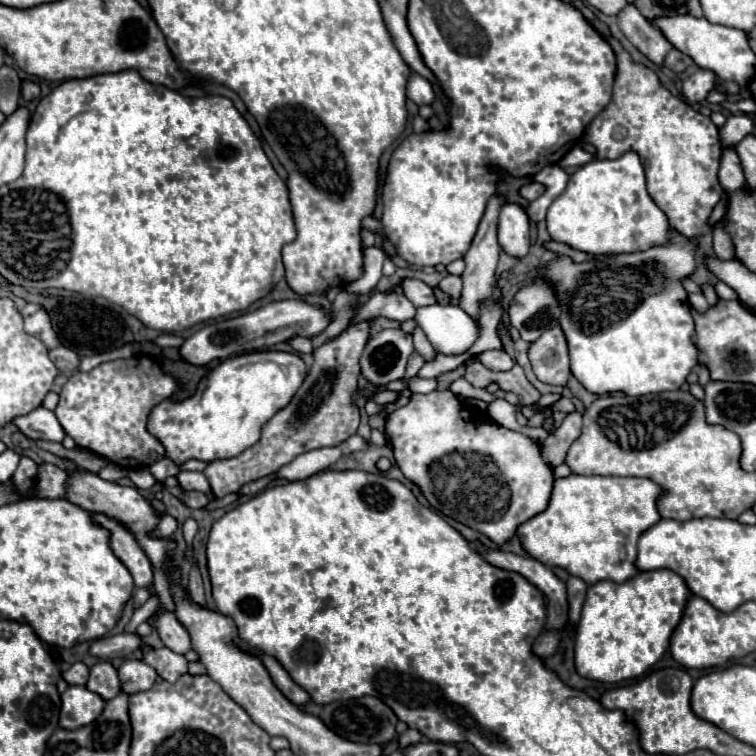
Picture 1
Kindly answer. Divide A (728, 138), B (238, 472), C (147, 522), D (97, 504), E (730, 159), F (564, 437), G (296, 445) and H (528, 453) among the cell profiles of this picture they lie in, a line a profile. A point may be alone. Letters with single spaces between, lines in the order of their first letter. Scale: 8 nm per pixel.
A
B G
C D
E
F
H

